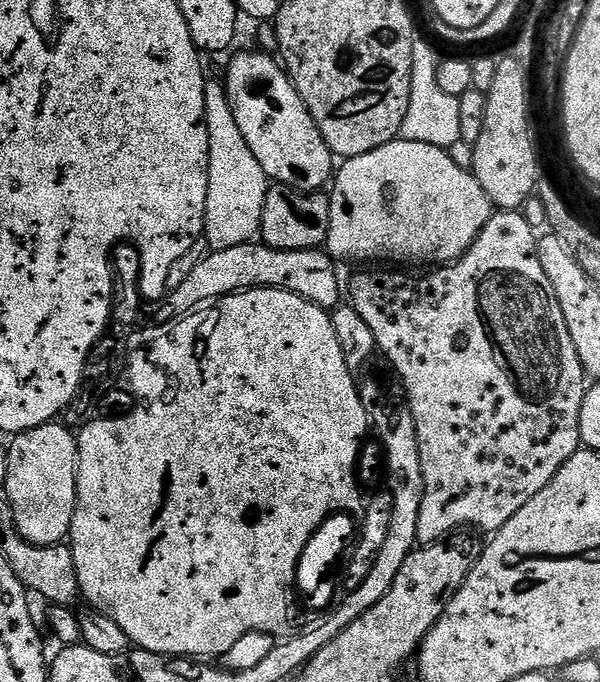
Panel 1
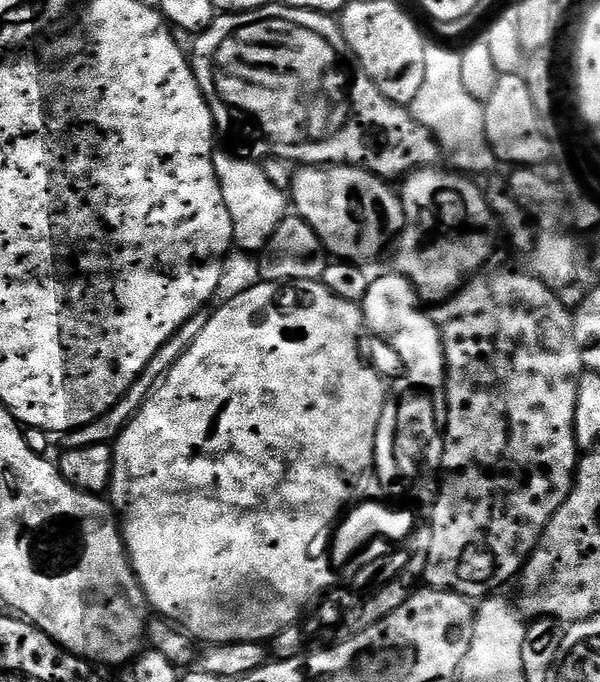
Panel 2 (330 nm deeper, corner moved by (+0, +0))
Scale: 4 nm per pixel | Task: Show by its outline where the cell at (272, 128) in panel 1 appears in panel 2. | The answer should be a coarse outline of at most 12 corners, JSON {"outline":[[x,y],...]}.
{"outline":[[351,164],[291,173],[290,204],[333,257],[380,256],[404,228],[391,183]]}

